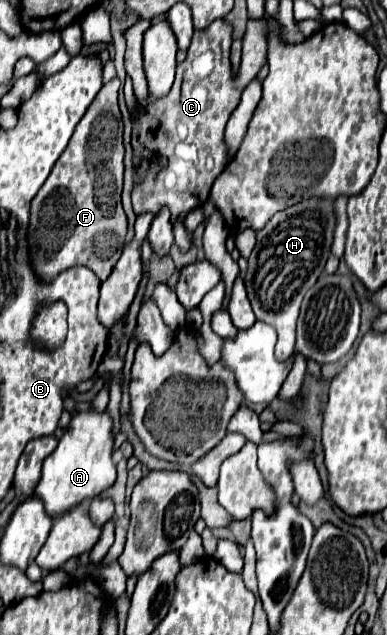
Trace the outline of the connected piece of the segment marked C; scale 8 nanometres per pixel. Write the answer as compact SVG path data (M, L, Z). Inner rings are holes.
M223 19L213 21L203 32L195 32L187 50L187 56L184 62L177 65L175 80L171 92L165 98L149 98L147 104L141 104L141 118L133 126L133 150L135 156L147 156L151 160L151 168L145 176L143 182L139 182L133 188L133 210L141 214L141 210L157 214L161 206L169 206L171 210L171 222L173 222L173 232L175 232L175 242L179 244L181 250L189 248L189 236L183 226L183 214L187 210L199 208L211 190L211 184L215 178L221 174L223 166L227 164L227 148L223 146L223 130L227 124L227 118L231 116L231 110L239 104L243 86L239 86L239 78L231 74L230 50L232 45L232 27ZM163 154L169 158L167 168L159 170L155 166L155 158Z

